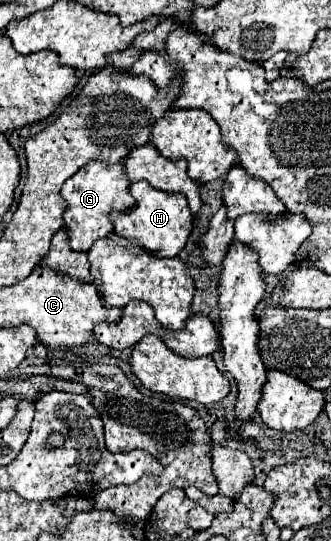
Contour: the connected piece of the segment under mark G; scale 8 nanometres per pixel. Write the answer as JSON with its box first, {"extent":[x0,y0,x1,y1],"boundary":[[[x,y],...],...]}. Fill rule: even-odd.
{"extent":[62,162,136,252],"boundary":[[[88,162],[82,166],[72,178],[64,182],[62,196],[68,202],[68,208],[64,212],[66,230],[70,234],[70,246],[76,252],[88,252],[88,248],[98,240],[114,232],[114,226],[110,222],[110,212],[126,212],[136,202],[130,194],[130,182],[126,178],[124,164],[106,164],[106,162]]]}

